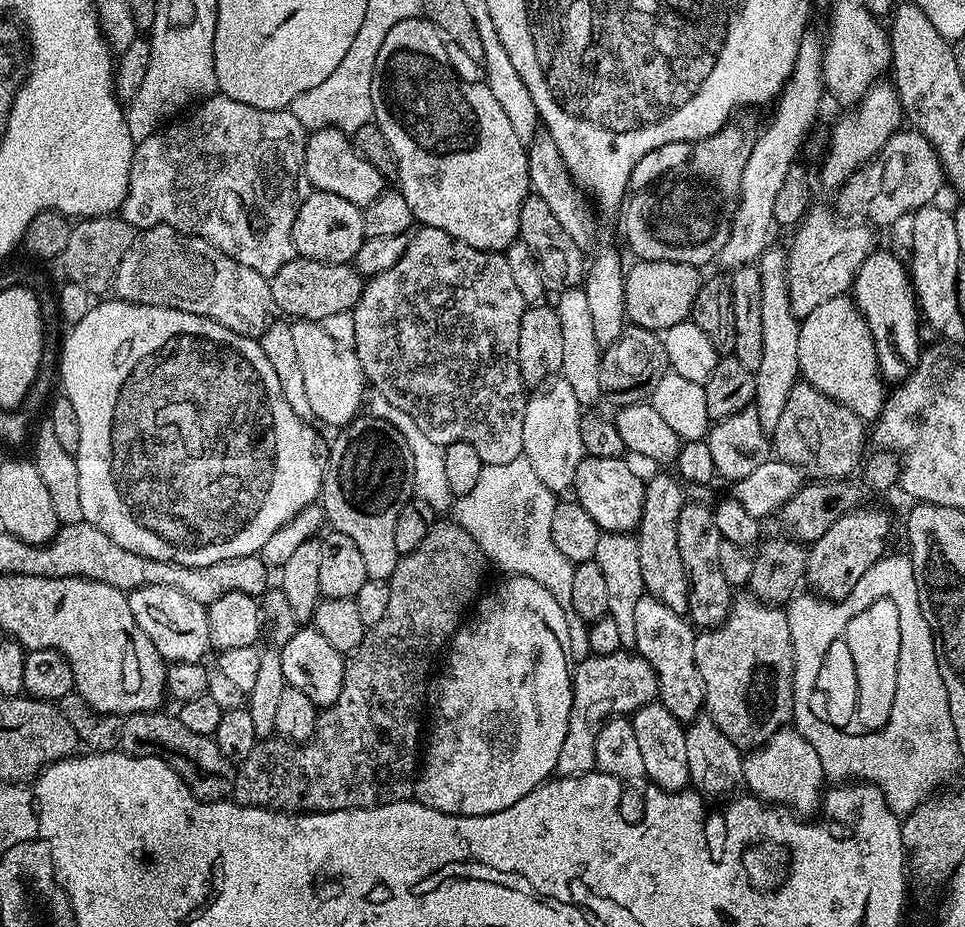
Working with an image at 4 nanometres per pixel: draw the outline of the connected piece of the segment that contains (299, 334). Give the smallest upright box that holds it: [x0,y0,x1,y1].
[292,322,366,426]

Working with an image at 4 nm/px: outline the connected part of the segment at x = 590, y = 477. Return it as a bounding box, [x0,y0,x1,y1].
[574,455,645,532]

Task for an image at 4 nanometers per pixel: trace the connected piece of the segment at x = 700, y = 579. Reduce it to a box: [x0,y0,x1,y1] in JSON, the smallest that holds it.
[678,502,734,630]

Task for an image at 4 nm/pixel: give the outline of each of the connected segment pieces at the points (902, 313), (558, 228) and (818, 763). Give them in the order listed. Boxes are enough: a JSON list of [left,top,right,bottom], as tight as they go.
[[850,250,922,382],[519,194,586,294],[743,726,826,818]]

